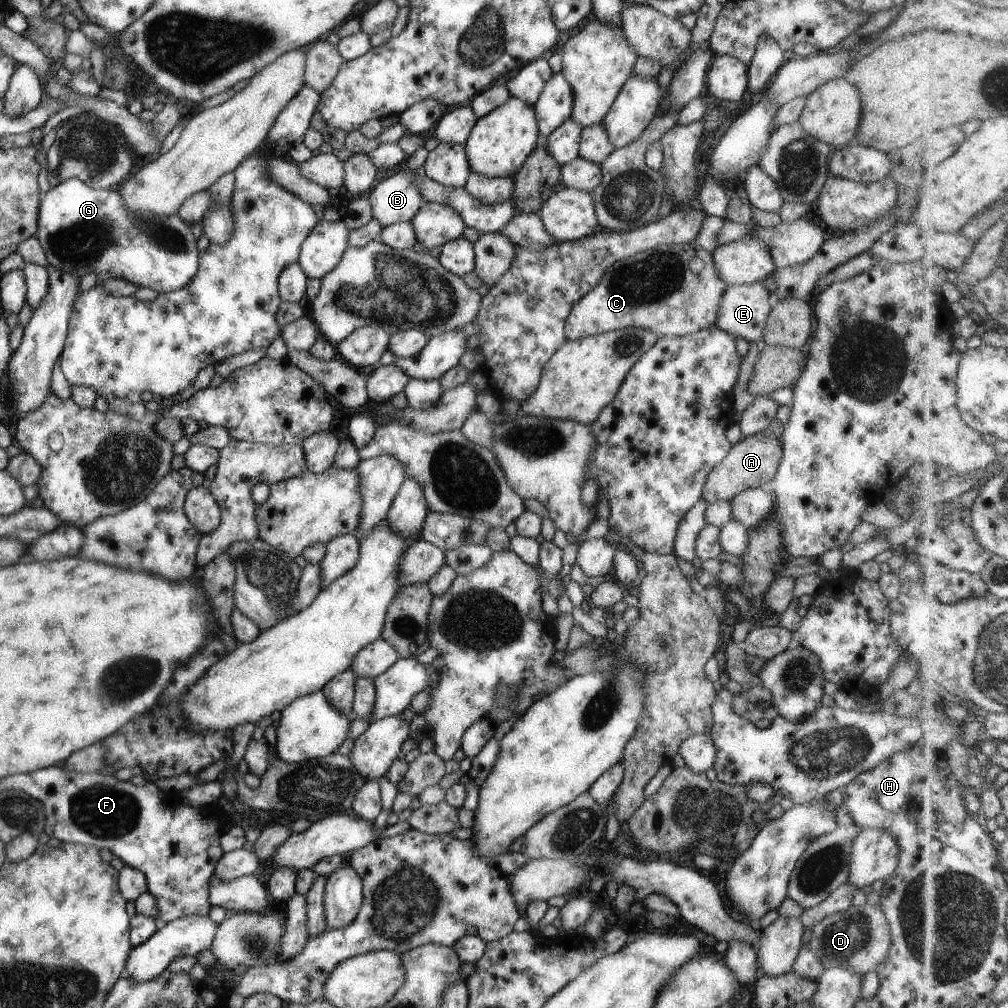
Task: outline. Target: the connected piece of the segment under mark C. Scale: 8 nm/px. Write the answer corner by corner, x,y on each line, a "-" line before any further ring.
694,242
688,244
658,245
654,248
648,249
647,251
633,254
632,256
623,258
622,260
617,260
610,268
608,268
604,273
604,276
601,278
601,281
596,285
596,288
593,288
588,294
585,294
571,307
570,314
567,316
565,322
564,336
568,341
579,341
584,338
584,336
599,335
628,327
638,327
653,332
656,336
659,336
659,338
665,336
683,337
684,335
689,335
702,329
707,329
715,324
716,319
718,318
720,299
724,294
726,287
727,284
716,272
711,252
706,251
702,247
697,247

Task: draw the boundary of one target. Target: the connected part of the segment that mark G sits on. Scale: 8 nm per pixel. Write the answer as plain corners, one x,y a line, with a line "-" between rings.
68,179
42,194
39,208
39,225
36,236
53,267
70,273
79,279
90,272
96,272
99,278
110,276
124,279
137,287
146,286
158,293
168,293
194,279
201,255
196,245
197,239
189,227
176,212
168,216
146,215
137,217
127,211
118,188
95,189
80,179

